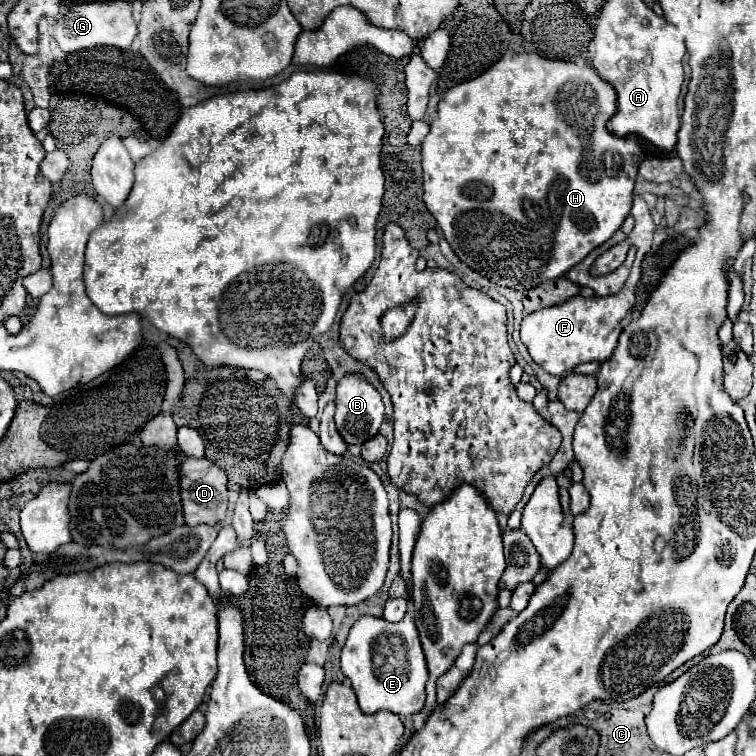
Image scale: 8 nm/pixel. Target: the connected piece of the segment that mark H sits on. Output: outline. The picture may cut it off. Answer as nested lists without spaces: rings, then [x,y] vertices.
[[[508,51],[486,73],[446,89],[444,97],[438,103],[438,115],[430,123],[430,133],[422,141],[422,179],[424,179],[424,203],[438,221],[444,239],[450,243],[450,247],[460,257],[460,261],[496,285],[528,291],[530,287],[536,287],[548,279],[562,277],[574,265],[578,265],[592,249],[608,241],[614,235],[614,231],[620,229],[622,221],[630,213],[632,189],[634,189],[638,165],[642,163],[640,141],[634,139],[632,135],[626,139],[618,139],[614,133],[610,133],[606,127],[610,115],[614,115],[614,87],[610,87],[606,81],[596,75],[592,67],[586,65],[578,67],[578,64],[572,61],[544,59],[534,53],[518,55],[514,51]]]

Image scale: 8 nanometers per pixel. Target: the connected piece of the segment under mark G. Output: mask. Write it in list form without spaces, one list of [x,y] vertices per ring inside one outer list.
[[[104,1],[104,3],[78,3],[64,9],[56,21],[54,39],[64,53],[78,53],[102,45],[128,49],[136,35],[136,23],[132,19],[132,5],[126,1]]]

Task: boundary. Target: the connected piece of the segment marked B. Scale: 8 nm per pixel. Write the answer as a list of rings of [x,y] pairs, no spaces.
[[[346,373],[336,387],[336,429],[346,443],[364,443],[372,439],[384,421],[384,403],[376,387],[362,373]]]

